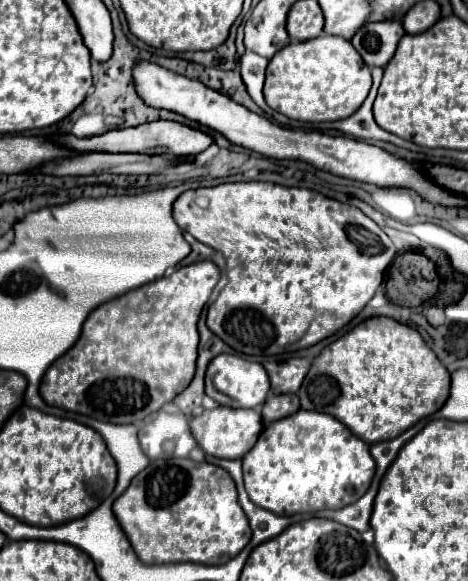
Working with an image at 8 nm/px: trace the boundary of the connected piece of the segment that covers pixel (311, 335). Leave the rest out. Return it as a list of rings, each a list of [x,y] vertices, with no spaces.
[[[251,181],[251,183],[225,183],[225,185],[217,185],[217,187],[191,189],[191,191],[185,191],[175,201],[173,217],[175,217],[177,225],[183,231],[191,233],[197,241],[213,247],[215,251],[221,251],[223,257],[227,259],[229,283],[217,295],[217,299],[209,305],[207,327],[219,339],[223,339],[229,347],[233,347],[235,351],[245,353],[245,355],[281,355],[281,353],[291,353],[291,351],[299,351],[299,349],[311,347],[311,345],[315,345],[315,343],[335,335],[339,329],[343,329],[371,301],[371,297],[375,295],[375,291],[383,283],[385,269],[389,267],[389,263],[397,255],[397,249],[391,243],[391,239],[385,235],[385,231],[375,221],[371,221],[363,211],[359,211],[353,205],[339,203],[335,199],[323,197],[321,193],[315,193],[315,191],[309,191],[309,189],[301,189],[301,187],[283,187],[283,185],[275,185],[275,183]]]

